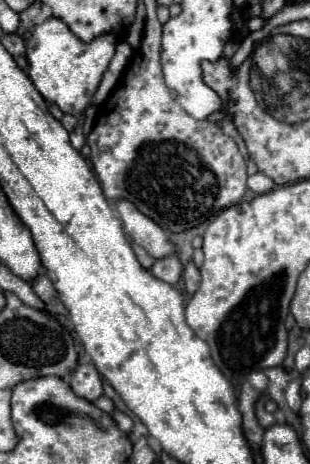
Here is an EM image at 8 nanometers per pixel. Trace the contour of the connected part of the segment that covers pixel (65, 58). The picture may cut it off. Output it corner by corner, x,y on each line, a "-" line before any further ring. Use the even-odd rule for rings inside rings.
47,18
39,26
35,26
33,36
27,42
29,76
47,102
57,104
65,114
81,116
83,110
91,104
93,94
97,92
101,76
115,54
115,46
115,34
101,34
91,42
83,42
69,30
69,26
61,18

